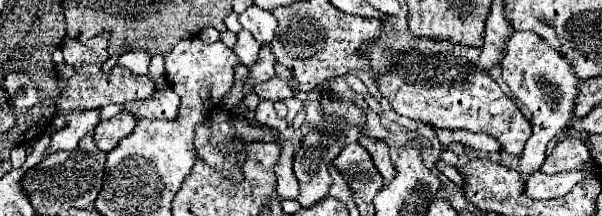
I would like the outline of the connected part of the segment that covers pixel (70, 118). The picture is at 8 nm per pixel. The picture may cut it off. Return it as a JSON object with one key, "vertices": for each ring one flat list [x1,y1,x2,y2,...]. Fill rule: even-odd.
{"vertices":[[72,109,72,111,60,111,58,115,66,119,66,125,52,135,48,153,60,149,76,149,78,141,84,135,92,133,92,129,100,123,100,109,86,109,86,111]]}

